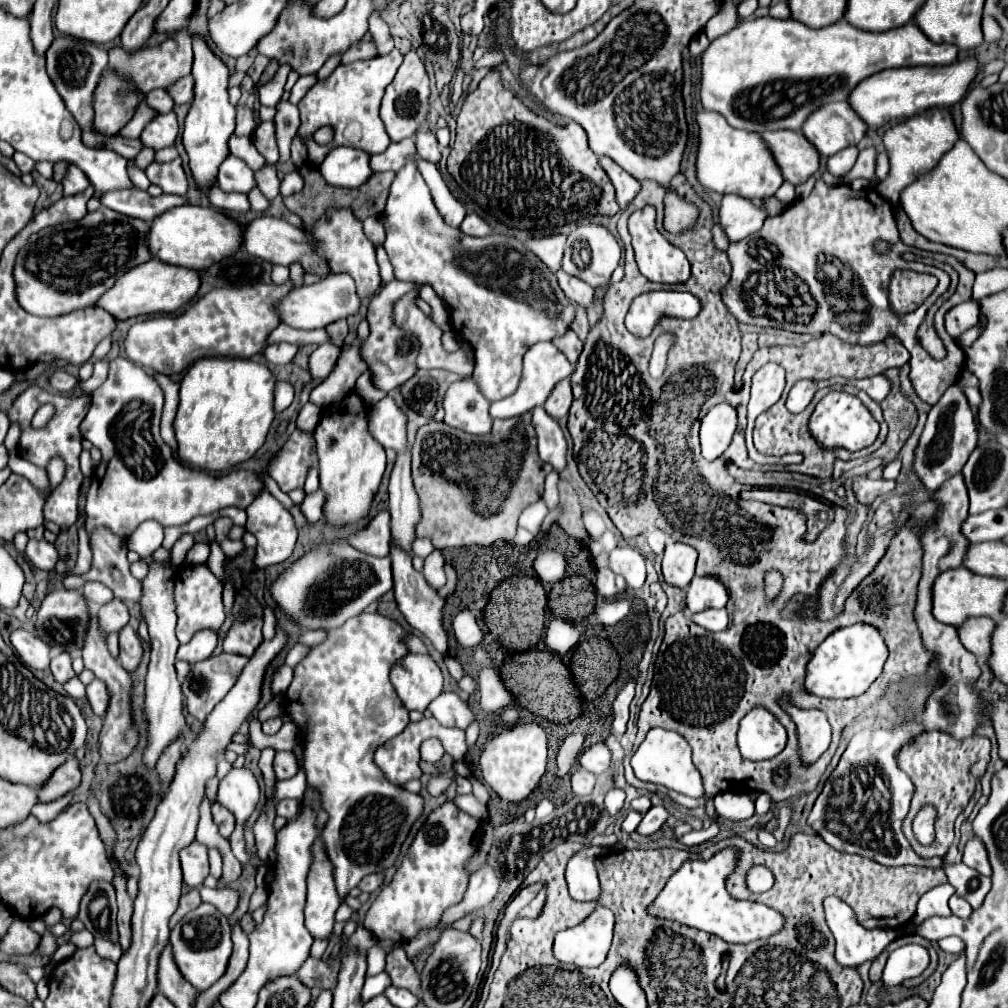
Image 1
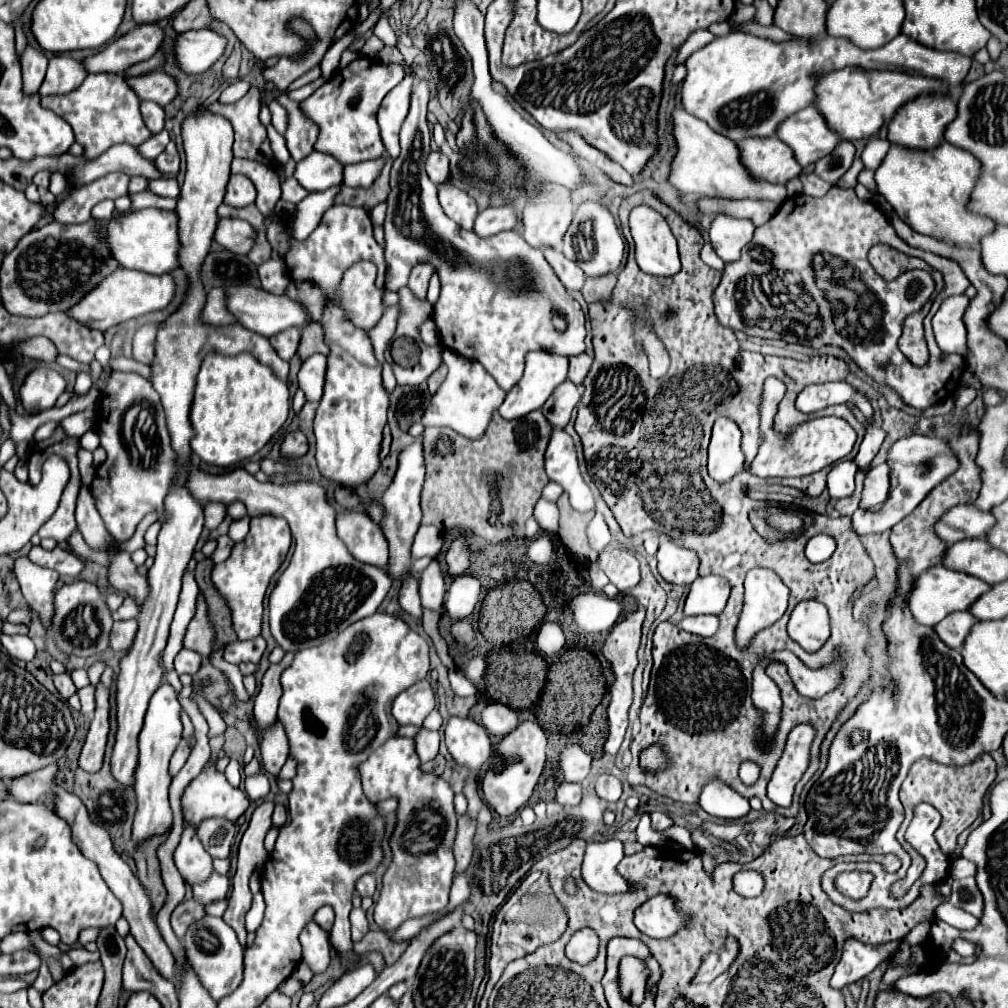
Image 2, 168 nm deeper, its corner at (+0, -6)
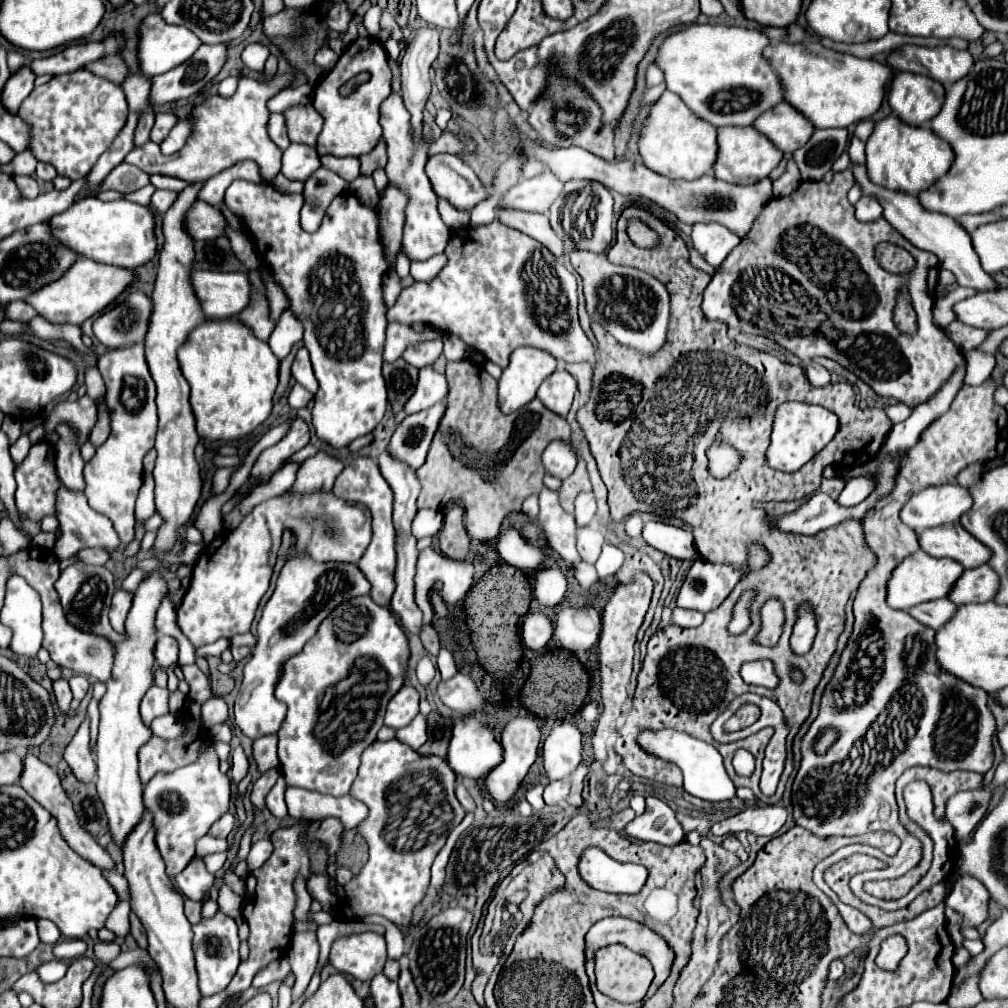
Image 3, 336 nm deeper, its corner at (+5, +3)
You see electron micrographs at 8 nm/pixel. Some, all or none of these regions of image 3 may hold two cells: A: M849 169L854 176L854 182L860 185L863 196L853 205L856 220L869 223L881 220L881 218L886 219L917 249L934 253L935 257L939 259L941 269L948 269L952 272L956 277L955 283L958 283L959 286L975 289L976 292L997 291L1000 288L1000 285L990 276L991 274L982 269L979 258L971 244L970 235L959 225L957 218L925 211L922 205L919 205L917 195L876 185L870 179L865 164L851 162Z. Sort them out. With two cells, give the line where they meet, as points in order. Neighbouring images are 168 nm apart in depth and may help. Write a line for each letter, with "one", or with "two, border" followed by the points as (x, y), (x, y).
A: two, border (863, 196), (868, 195), (877, 201), (882, 208), (883, 217)

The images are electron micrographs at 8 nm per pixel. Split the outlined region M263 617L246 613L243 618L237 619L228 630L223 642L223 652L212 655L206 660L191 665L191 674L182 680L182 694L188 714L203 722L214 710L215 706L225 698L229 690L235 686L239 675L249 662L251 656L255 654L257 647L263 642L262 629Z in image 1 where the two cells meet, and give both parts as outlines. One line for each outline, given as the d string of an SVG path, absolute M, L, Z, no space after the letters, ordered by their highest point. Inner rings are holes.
M247 612L243 618L237 619L228 630L223 642L223 650L227 654L238 654L250 659L263 642L263 624L262 616Z
M223 651L221 654L212 655L206 660L191 665L191 674L182 680L182 694L184 695L188 714L196 718L197 721L204 723L204 720L211 714L215 706L235 686L239 675L241 675L249 660L247 656L227 654L227 652Z

